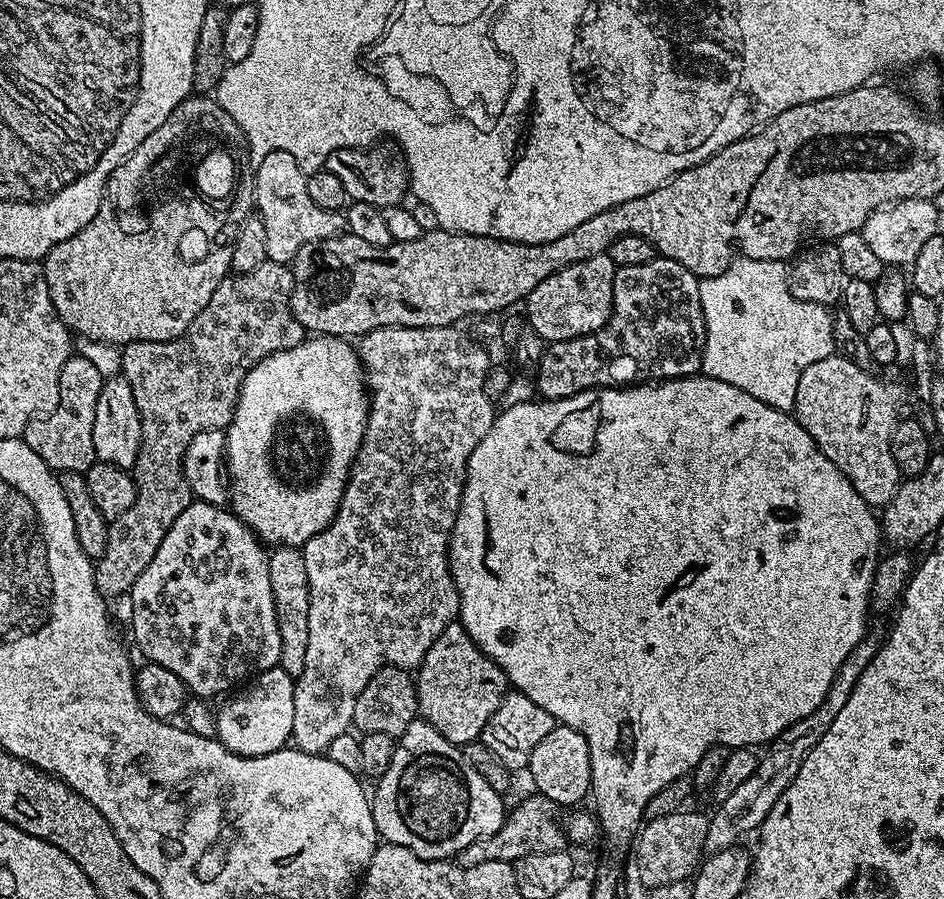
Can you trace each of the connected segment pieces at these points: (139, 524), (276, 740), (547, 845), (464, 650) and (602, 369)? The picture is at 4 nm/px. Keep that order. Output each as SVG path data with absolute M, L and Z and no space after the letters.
M266 259L262 262L262 266L258 266L254 270L250 270L249 272L237 272L225 276L224 281L218 286L218 290L214 290L210 302L206 302L206 306L202 306L198 318L194 318L194 322L190 322L188 329L178 338L163 340L162 342L130 342L129 344L123 345L120 354L120 367L123 376L130 382L130 386L134 390L134 402L138 406L138 414L140 415L142 438L140 439L140 449L138 450L138 458L136 459L136 467L134 469L134 475L136 477L136 497L134 498L134 506L130 506L130 510L126 510L126 514L122 514L117 520L113 520L109 523L106 550L94 564L96 569L96 585L105 598L120 596L123 592L124 595L131 593L134 582L138 582L138 574L142 574L142 570L146 570L146 566L150 566L150 561L154 559L154 553L158 551L158 546L162 546L162 538L166 538L166 530L170 530L170 526L174 526L174 518L178 518L178 514L182 514L182 510L186 510L186 506L192 503L194 497L184 477L184 461L182 457L186 454L186 446L194 438L194 434L198 434L202 430L210 430L211 428L227 429L229 422L232 420L234 410L236 409L240 387L250 369L262 358L266 358L275 352L290 350L305 340L305 330L298 322L298 318L294 318L294 314L290 310L291 293L291 267Z
M280 667L259 672L241 687L216 715L216 738L232 752L244 757L258 757L285 747L292 735L295 679Z
M531 794L516 809L504 817L502 826L478 842L470 842L458 853L458 862L466 866L482 866L482 862L515 862L530 854L543 852L563 852L566 848L566 828L556 817L558 805L539 794Z
M453 622L450 626L446 626L446 630L442 630L442 634L438 634L438 638L434 640L434 646L426 650L414 679L420 707L419 719L434 726L434 730L438 730L442 738L446 738L457 746L479 741L486 722L490 720L490 714L498 710L498 706L504 701L505 694L510 691L508 675L472 641L468 631L459 622Z
M654 258L650 262L642 262L638 266L622 266L617 268L614 274L614 302L612 303L612 313L606 322L606 326L602 326L597 332L591 332L573 340L557 340L549 343L544 349L542 358L534 366L534 372L536 372L534 388L541 397L549 400L561 400L567 396L585 392L588 388L618 388L641 382L659 382L661 380L677 380L683 376L695 376L701 371L700 363L704 357L705 334L706 326L704 325L702 302L700 301L700 280L690 270L686 270L686 266L663 258Z

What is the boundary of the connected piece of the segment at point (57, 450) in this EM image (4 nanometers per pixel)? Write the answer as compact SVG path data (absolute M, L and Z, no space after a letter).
M78 354L69 356L60 375L60 397L58 406L49 416L31 420L26 426L22 439L42 462L53 472L83 472L91 470L97 463L94 454L94 410L98 410L98 394L102 394L105 376Z

